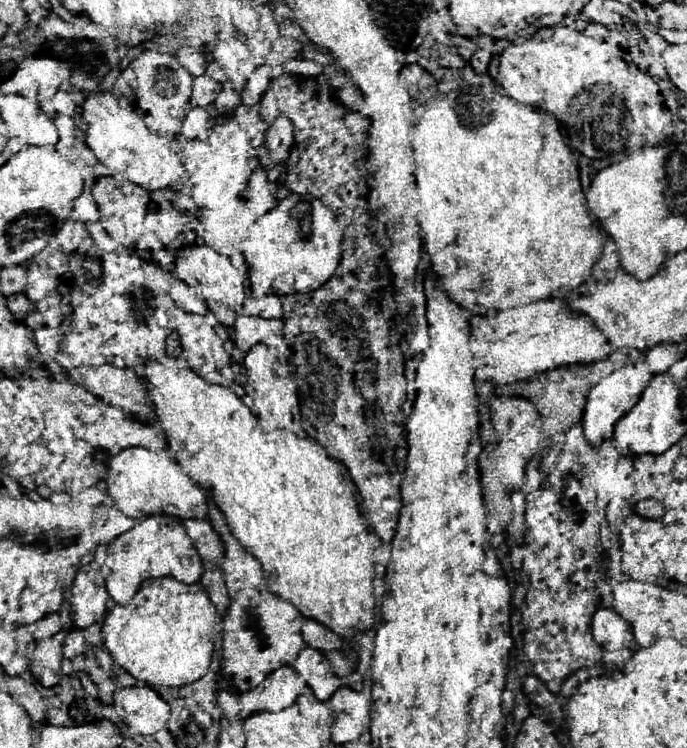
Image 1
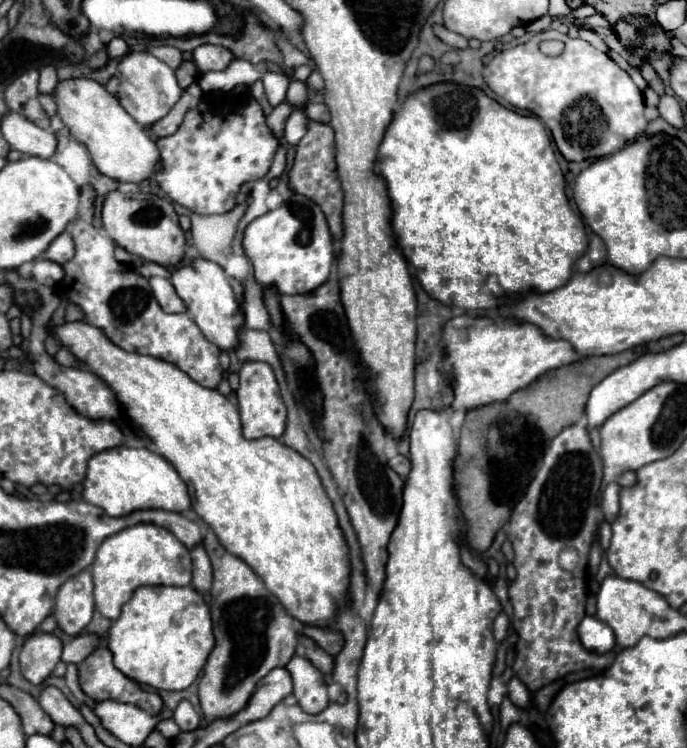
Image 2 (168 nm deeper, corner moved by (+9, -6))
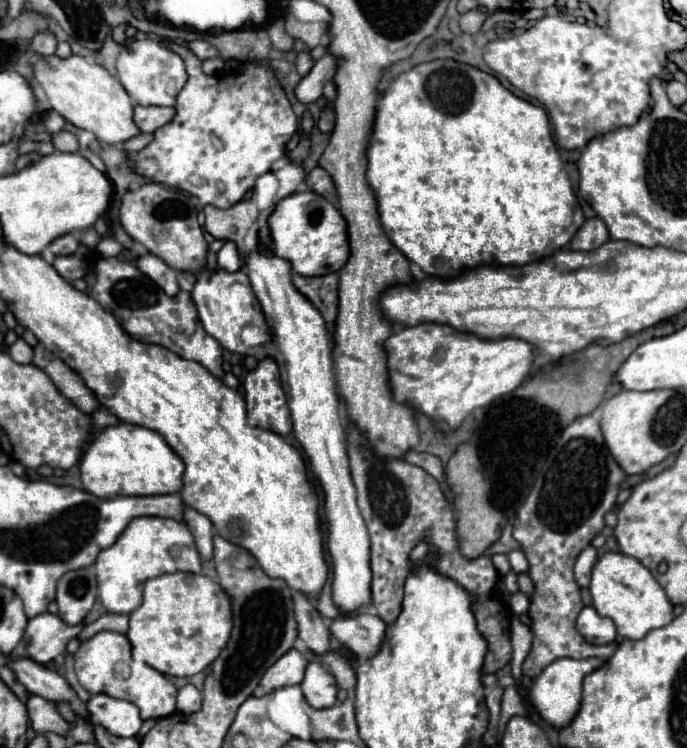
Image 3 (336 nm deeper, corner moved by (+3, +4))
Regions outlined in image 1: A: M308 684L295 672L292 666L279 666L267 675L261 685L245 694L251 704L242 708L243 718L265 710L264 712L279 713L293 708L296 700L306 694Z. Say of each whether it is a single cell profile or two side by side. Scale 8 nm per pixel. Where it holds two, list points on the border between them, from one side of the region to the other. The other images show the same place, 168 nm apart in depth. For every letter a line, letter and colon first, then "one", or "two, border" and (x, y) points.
A: one

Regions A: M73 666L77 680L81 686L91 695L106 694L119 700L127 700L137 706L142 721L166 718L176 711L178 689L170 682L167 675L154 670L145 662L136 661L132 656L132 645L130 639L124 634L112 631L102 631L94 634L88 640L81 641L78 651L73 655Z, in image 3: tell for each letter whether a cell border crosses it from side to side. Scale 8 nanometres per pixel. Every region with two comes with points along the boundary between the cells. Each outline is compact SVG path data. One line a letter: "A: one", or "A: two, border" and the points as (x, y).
A: one

